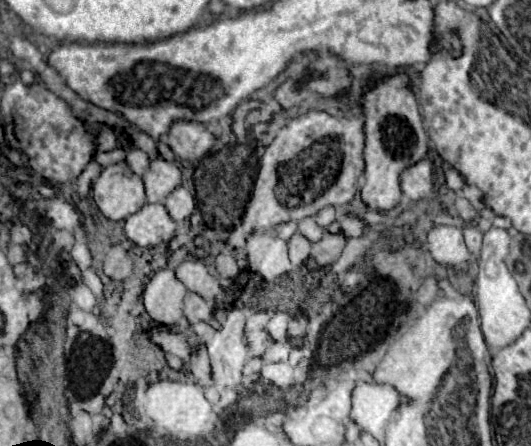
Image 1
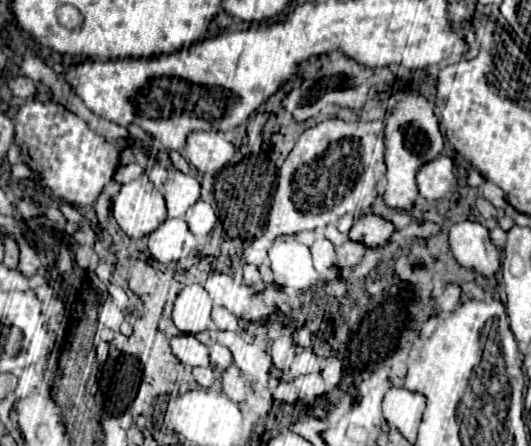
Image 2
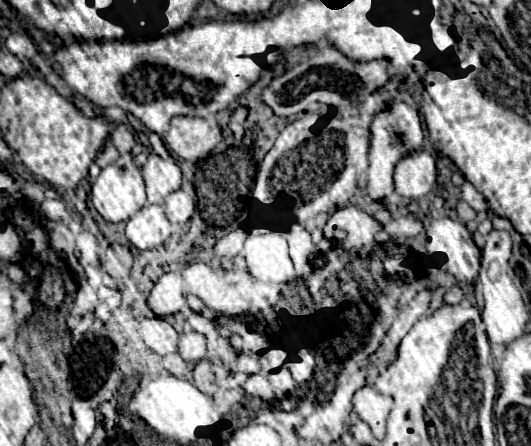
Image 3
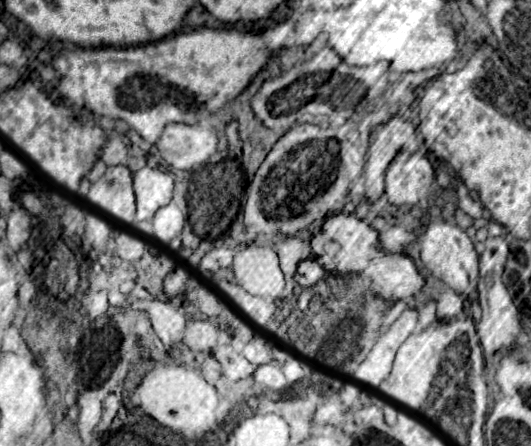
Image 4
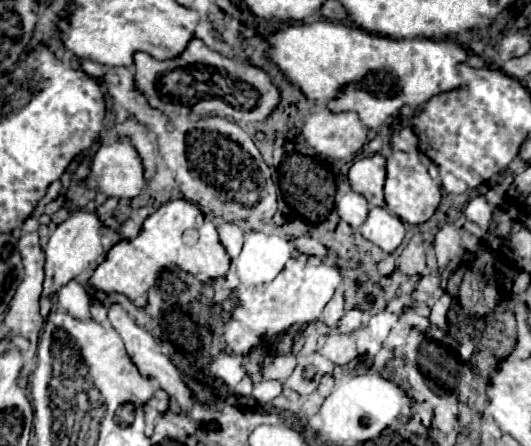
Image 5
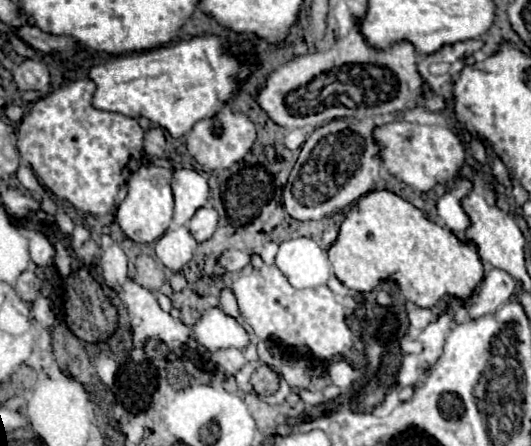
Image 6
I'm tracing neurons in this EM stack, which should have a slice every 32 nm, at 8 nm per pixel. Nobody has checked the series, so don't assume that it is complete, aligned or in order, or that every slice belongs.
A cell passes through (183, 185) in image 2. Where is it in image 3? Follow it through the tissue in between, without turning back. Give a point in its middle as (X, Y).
(162, 176)

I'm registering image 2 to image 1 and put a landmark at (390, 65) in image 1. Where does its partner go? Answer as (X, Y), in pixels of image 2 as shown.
(404, 67)

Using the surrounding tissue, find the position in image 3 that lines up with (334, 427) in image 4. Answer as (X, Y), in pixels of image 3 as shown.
(326, 438)

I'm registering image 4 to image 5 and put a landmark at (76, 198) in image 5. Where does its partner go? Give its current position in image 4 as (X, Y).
(450, 204)

